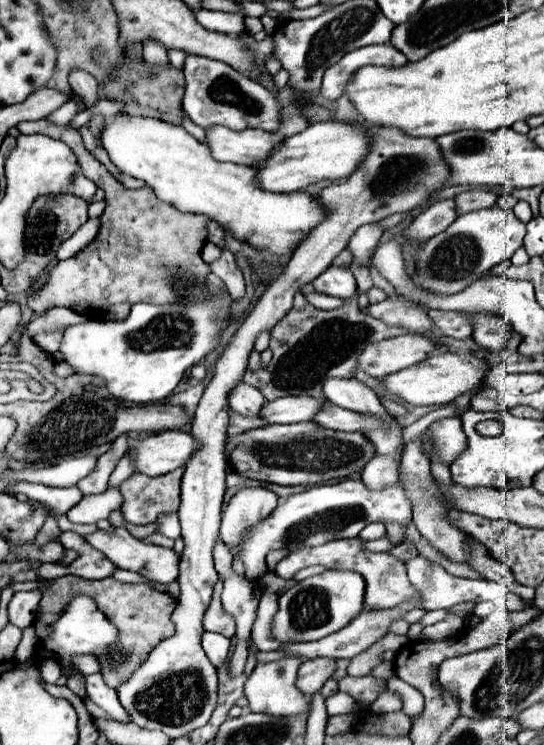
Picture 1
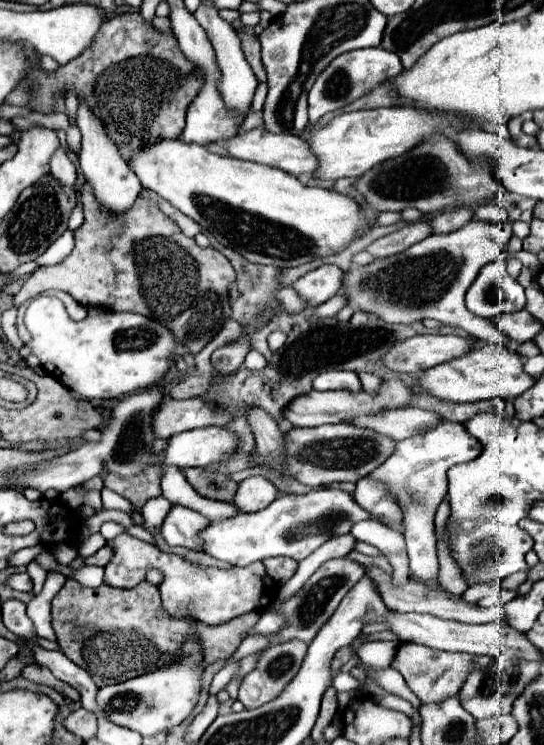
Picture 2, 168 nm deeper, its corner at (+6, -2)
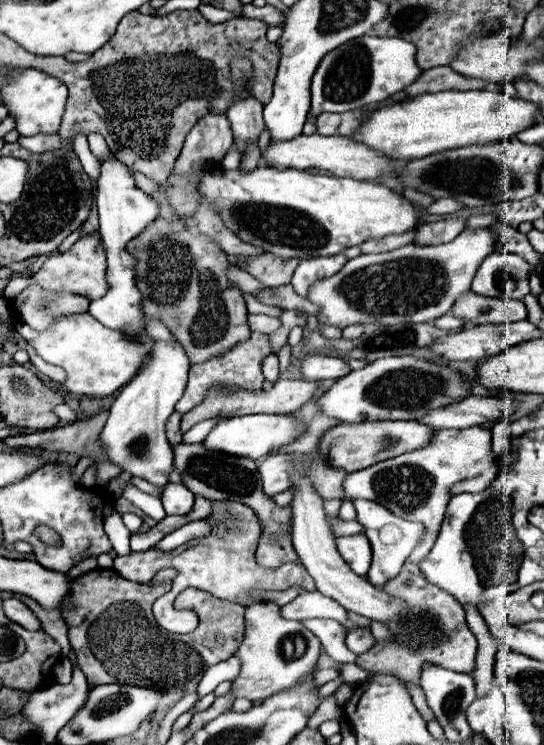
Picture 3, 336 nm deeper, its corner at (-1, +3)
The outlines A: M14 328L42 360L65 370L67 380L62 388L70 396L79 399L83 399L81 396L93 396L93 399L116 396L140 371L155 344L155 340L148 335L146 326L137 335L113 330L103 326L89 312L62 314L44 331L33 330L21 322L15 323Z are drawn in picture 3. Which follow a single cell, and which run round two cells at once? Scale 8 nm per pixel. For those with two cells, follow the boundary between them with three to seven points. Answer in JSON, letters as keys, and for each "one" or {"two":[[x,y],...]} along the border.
{"A":"one"}

